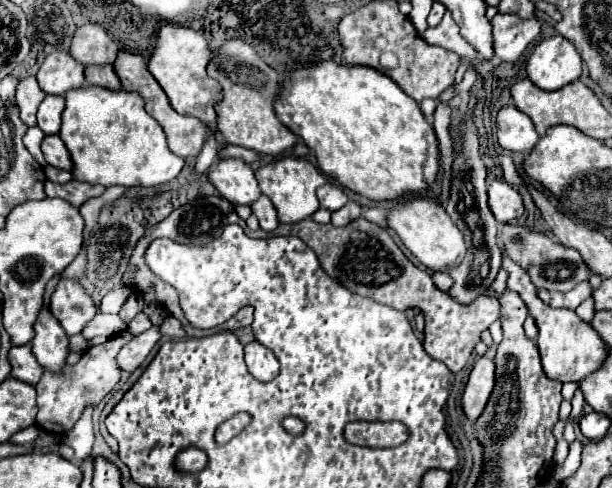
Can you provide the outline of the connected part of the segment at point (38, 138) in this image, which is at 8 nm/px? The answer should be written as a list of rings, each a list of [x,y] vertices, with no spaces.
[[[30,127],[30,129],[26,131],[26,135],[24,135],[24,145],[26,145],[26,149],[30,151],[30,155],[32,155],[40,165],[46,165],[46,161],[44,161],[44,157],[42,157],[42,151],[40,151],[42,139],[44,139],[42,129],[40,129],[40,127]]]

